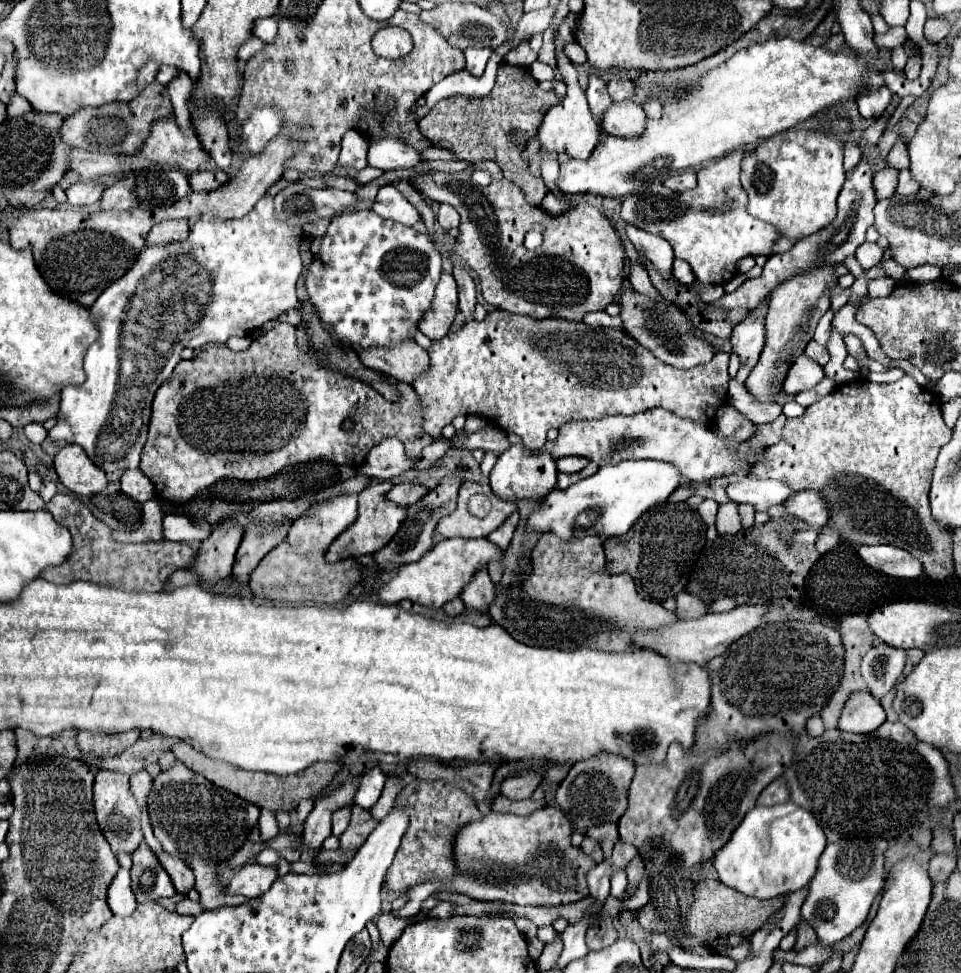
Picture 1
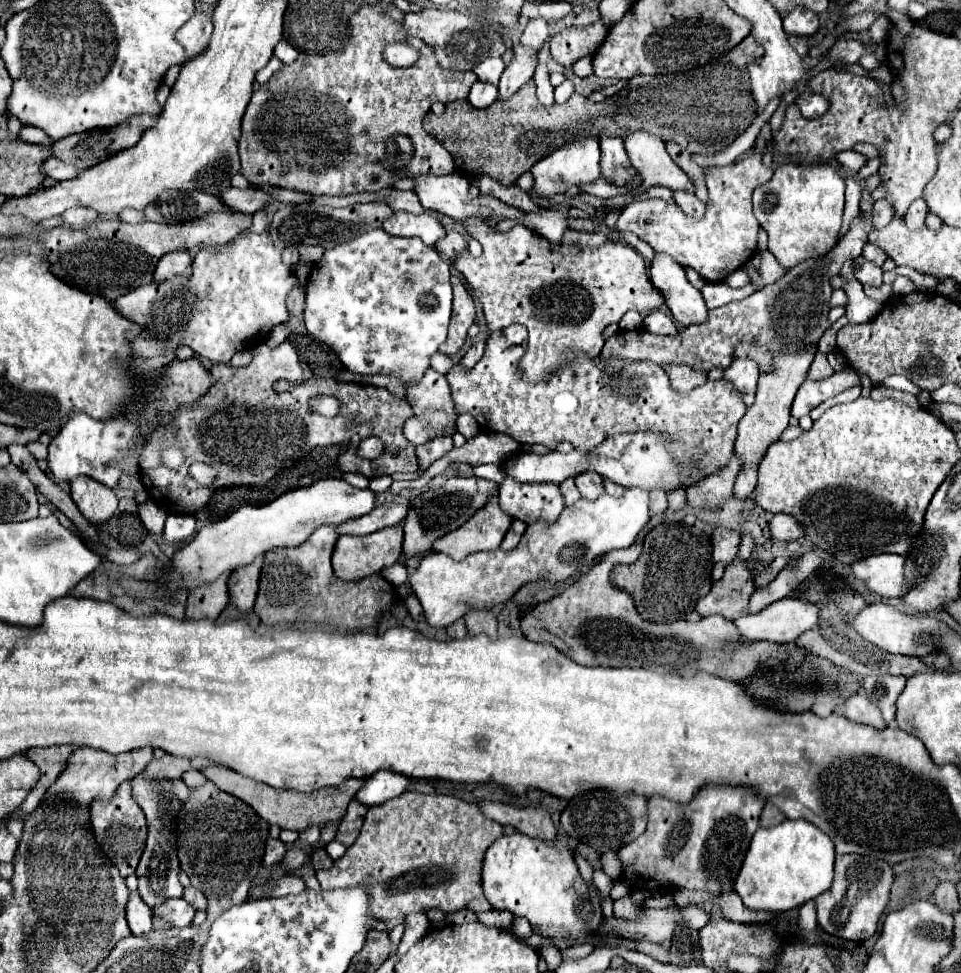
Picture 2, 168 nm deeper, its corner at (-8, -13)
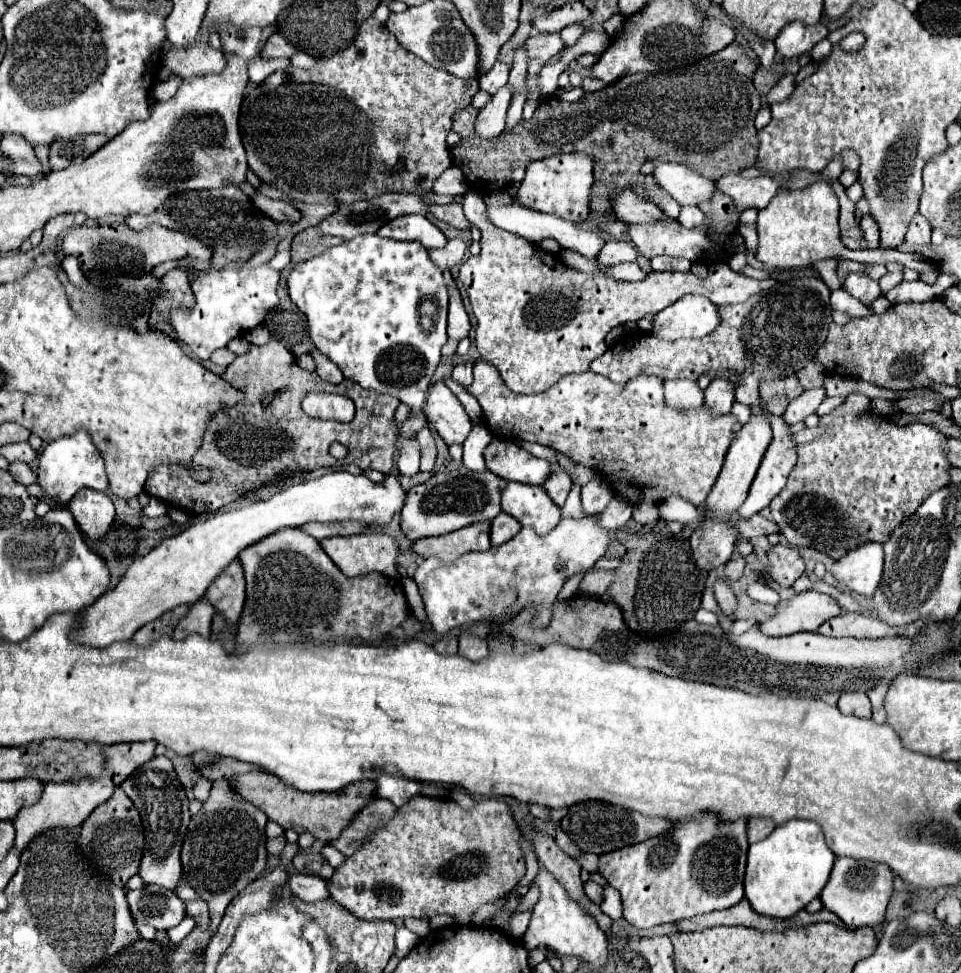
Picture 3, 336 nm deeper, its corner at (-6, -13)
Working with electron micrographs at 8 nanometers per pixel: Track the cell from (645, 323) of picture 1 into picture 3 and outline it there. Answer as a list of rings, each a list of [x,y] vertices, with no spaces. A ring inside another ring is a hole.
[[[676,379],[664,383],[664,399],[668,407],[676,411],[686,411],[686,409],[698,409],[704,401],[704,393],[696,381]]]

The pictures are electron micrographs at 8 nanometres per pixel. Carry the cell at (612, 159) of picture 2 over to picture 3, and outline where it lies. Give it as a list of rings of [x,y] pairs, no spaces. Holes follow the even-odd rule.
[[[630,189],[622,191],[616,197],[614,213],[624,223],[656,223],[656,221],[668,221],[670,219],[654,203],[640,201],[640,197],[636,197]]]

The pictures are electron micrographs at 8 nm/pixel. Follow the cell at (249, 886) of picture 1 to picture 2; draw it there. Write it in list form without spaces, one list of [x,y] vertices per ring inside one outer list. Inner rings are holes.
[[[284,875],[280,879],[274,879],[268,889],[268,897],[282,897],[290,893],[302,893],[306,889],[304,881],[296,875]]]

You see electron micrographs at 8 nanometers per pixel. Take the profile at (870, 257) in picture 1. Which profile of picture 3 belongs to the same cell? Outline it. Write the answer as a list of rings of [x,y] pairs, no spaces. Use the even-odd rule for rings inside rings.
[[[854,273],[846,275],[846,279],[842,283],[842,289],[846,293],[850,293],[852,297],[856,297],[866,307],[870,307],[872,301],[882,295],[882,291],[878,287],[878,281],[874,281],[870,277],[860,277],[860,275],[854,275]]]

